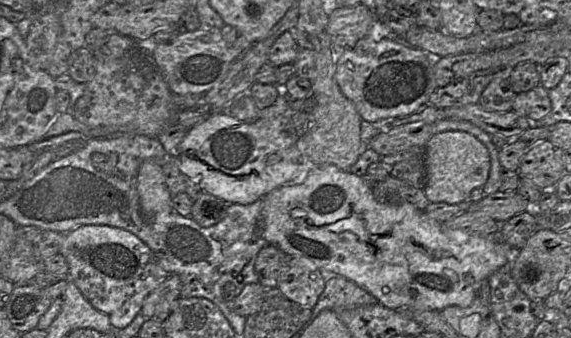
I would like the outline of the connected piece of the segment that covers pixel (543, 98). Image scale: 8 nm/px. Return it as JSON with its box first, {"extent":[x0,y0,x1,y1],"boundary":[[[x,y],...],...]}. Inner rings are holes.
{"extent":[513,84,551,121],"boundary":[[[539,84],[531,90],[516,94],[513,111],[529,121],[537,121],[544,118],[551,107],[549,90]]]}

